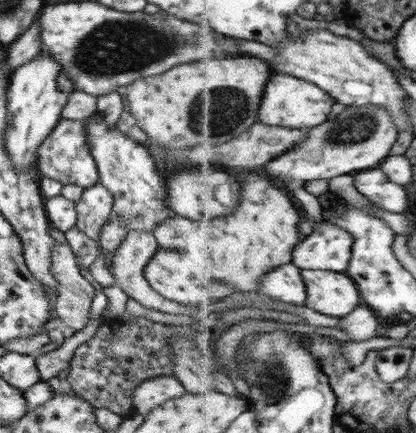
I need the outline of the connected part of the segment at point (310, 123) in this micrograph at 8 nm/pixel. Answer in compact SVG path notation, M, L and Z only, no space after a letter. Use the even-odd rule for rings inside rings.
M273 73L260 106L261 122L292 129L311 129L327 121L327 116L333 112L333 105L337 102L325 89L308 80L290 74Z

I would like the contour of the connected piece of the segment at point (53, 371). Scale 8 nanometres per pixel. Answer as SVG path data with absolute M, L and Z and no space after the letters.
M88 318L83 328L75 331L72 336L64 338L59 347L39 353L34 361L40 380L45 382L47 379L56 376L57 372L67 368L74 350L93 337L98 327L100 327L100 323L101 320Z

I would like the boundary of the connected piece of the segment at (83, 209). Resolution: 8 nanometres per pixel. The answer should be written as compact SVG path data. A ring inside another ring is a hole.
M97 181L82 189L79 201L74 204L77 212L74 224L91 240L97 241L100 228L109 220L113 198L109 191Z

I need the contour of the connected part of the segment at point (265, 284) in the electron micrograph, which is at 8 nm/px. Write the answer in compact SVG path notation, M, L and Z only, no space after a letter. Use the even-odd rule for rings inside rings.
M285 264L281 268L271 270L261 278L258 292L271 296L279 301L294 305L305 305L308 297L307 285L302 268L295 264Z

